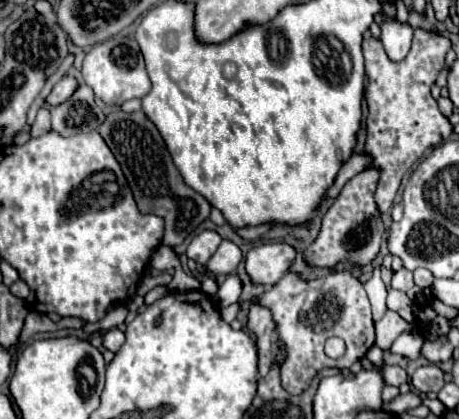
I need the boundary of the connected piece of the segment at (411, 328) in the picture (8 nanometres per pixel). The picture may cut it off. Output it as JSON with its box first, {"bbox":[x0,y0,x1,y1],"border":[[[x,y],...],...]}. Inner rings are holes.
{"bbox":[375,309,421,349],"border":[[[387,309],[383,319],[375,323],[375,331],[377,331],[375,345],[381,349],[387,349],[401,333],[419,333],[421,329],[417,321],[405,321],[399,313]]]}

